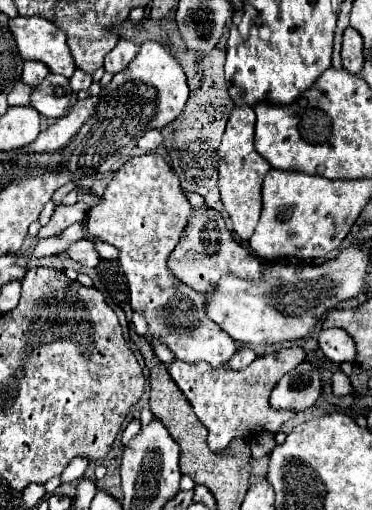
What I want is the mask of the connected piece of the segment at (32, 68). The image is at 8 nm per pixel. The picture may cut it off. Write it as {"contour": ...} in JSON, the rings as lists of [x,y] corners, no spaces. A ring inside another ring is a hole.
{"contour":[[[27,61],[23,67],[23,83],[27,83],[29,87],[37,87],[39,81],[43,81],[51,71],[39,63],[39,61]]]}

